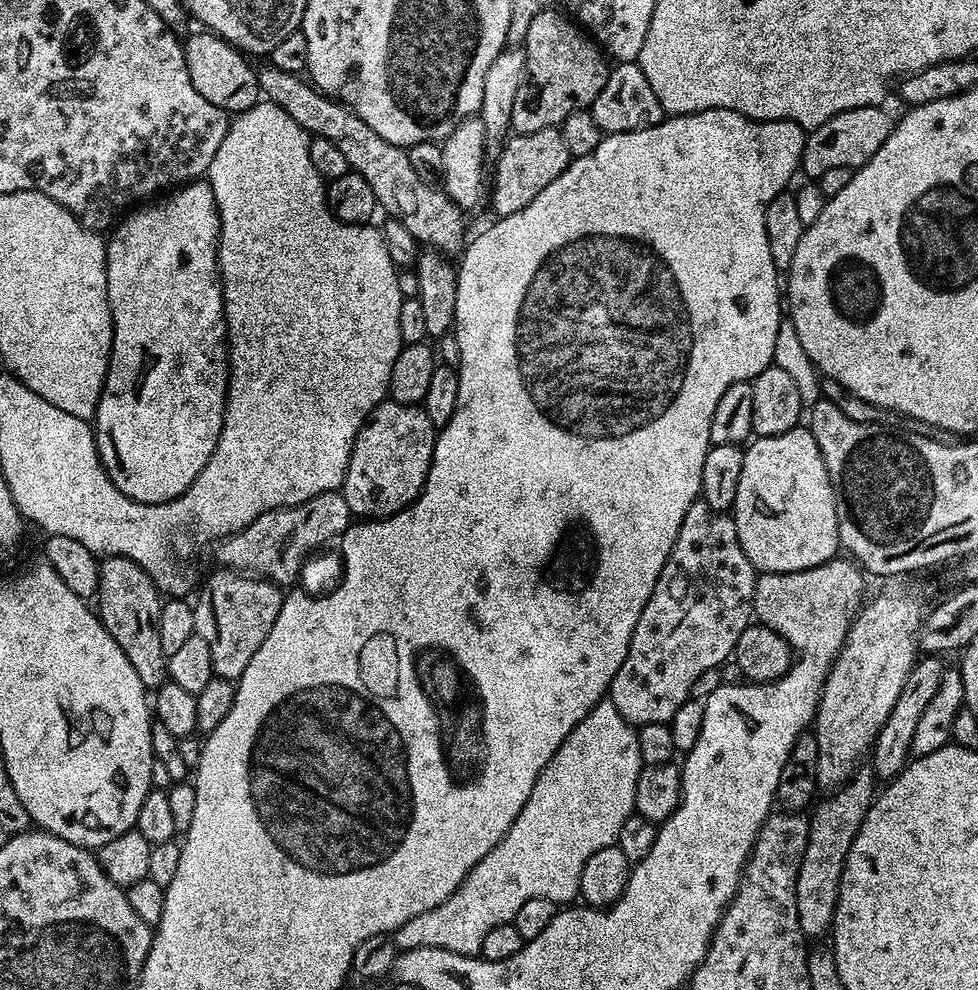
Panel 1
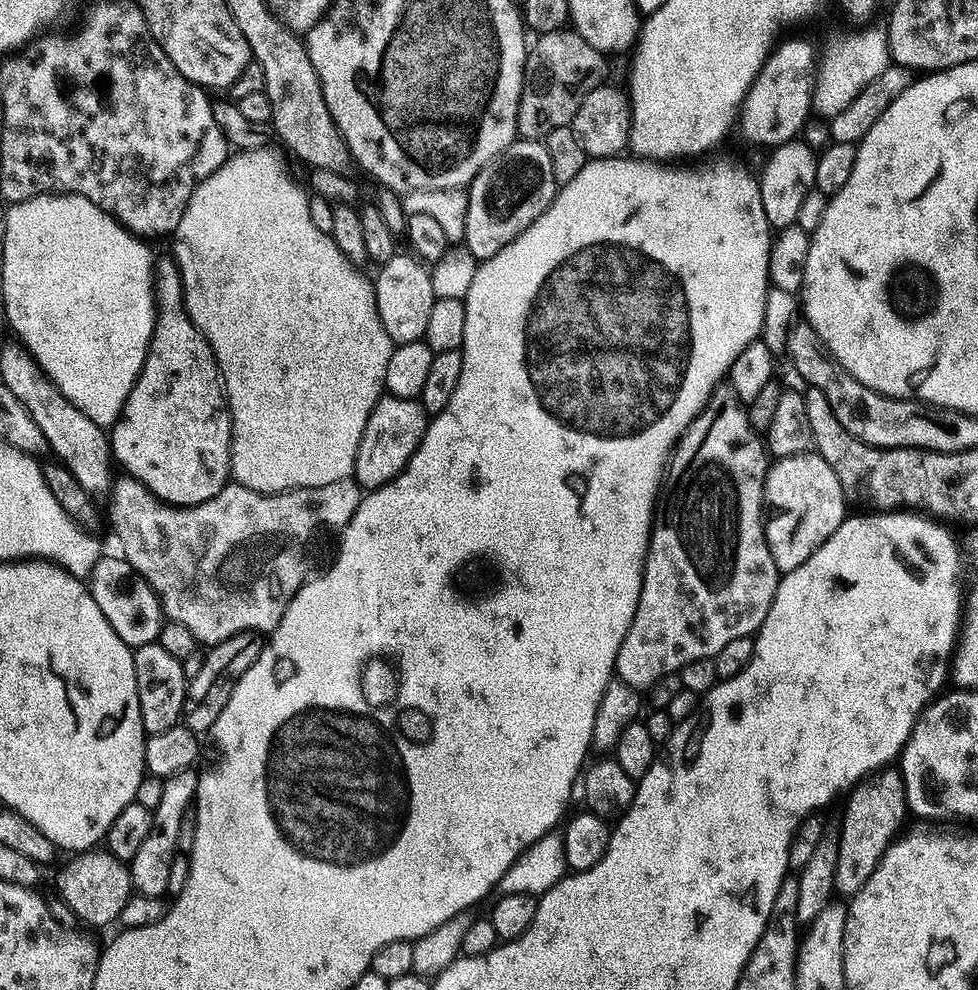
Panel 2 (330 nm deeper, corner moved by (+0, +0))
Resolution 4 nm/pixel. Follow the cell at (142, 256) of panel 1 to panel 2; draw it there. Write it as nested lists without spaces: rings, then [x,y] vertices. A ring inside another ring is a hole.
[[[157,259],[154,264],[154,303],[156,306],[156,325],[152,327],[152,342],[148,346],[148,357],[144,359],[142,370],[126,398],[123,410],[120,411],[120,419],[110,428],[110,443],[112,454],[117,465],[124,467],[123,471],[129,476],[135,476],[150,489],[157,500],[163,500],[165,504],[187,506],[189,504],[201,504],[214,494],[224,489],[230,480],[230,465],[232,463],[232,416],[228,413],[228,397],[224,395],[224,385],[220,379],[220,368],[208,345],[208,339],[196,328],[196,324],[188,316],[184,309],[184,283],[180,281],[180,270],[176,266],[175,259]]]

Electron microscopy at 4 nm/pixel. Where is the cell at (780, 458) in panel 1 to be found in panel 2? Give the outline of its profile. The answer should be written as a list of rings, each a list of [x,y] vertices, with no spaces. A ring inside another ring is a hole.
[[[814,450],[781,456],[769,463],[764,479],[764,502],[770,509],[764,520],[764,537],[768,539],[776,571],[781,574],[802,566],[846,519],[846,501],[838,474]]]

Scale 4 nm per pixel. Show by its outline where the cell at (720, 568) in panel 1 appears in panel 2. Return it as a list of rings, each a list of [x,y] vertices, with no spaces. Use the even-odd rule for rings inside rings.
[[[724,386],[712,398],[708,400],[704,411],[696,415],[696,421],[688,427],[684,435],[680,437],[678,445],[670,458],[670,465],[666,474],[666,483],[662,488],[662,499],[658,504],[658,511],[655,513],[652,522],[652,537],[648,539],[648,555],[644,558],[644,581],[640,591],[640,601],[636,607],[636,617],[618,650],[616,659],[615,675],[624,680],[631,688],[645,690],[651,684],[659,682],[663,676],[679,673],[686,662],[694,662],[698,658],[707,656],[715,657],[726,642],[734,642],[734,638],[752,636],[760,631],[760,624],[766,618],[770,610],[770,602],[774,602],[776,587],[781,578],[781,573],[776,571],[776,563],[770,554],[768,539],[764,537],[764,520],[762,513],[765,511],[764,502],[764,479],[768,473],[770,463],[769,453],[766,451],[765,441],[761,433],[752,427],[748,420],[748,413],[745,405],[740,403],[736,395],[732,393],[731,387]]]

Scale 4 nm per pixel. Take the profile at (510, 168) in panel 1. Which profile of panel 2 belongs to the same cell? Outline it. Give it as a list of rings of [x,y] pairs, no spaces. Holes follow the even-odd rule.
[[[513,140],[502,154],[498,154],[481,172],[476,173],[471,184],[466,188],[468,209],[465,214],[465,234],[462,244],[470,250],[477,262],[489,260],[502,246],[506,246],[518,234],[522,234],[533,222],[552,205],[556,197],[558,185],[554,178],[554,170],[550,170],[550,154],[540,140]]]

